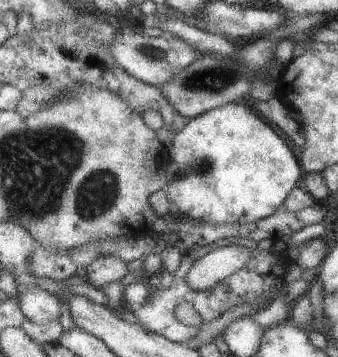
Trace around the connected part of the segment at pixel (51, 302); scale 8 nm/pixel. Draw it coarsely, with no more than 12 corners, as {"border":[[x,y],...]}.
{"border":[[38,285],[16,295],[25,319],[60,319],[61,301]]}

